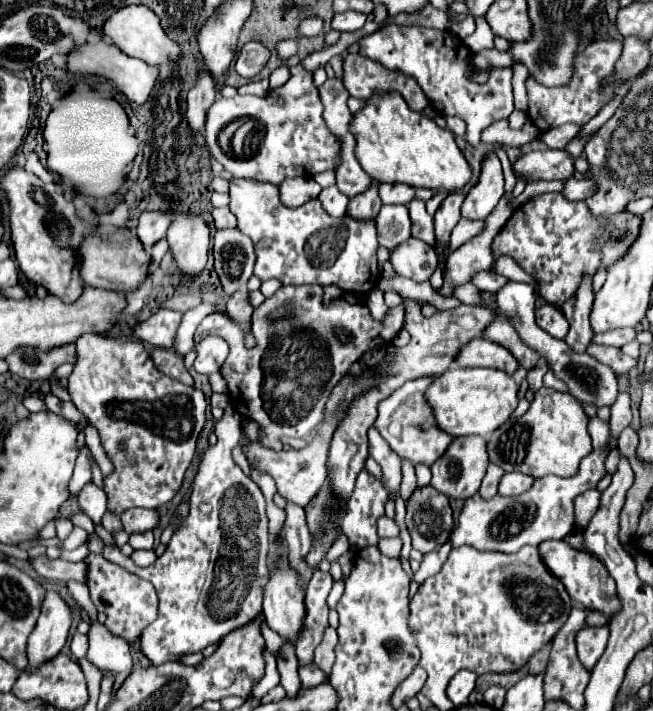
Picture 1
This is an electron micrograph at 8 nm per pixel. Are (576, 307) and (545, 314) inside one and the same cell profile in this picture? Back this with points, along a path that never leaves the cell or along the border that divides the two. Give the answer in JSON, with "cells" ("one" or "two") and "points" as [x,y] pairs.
{"cells":"two","points":[[561,307],[562,313],[564,314],[564,317],[566,317],[567,322],[569,323],[569,331],[567,332],[566,338],[564,340]]}

